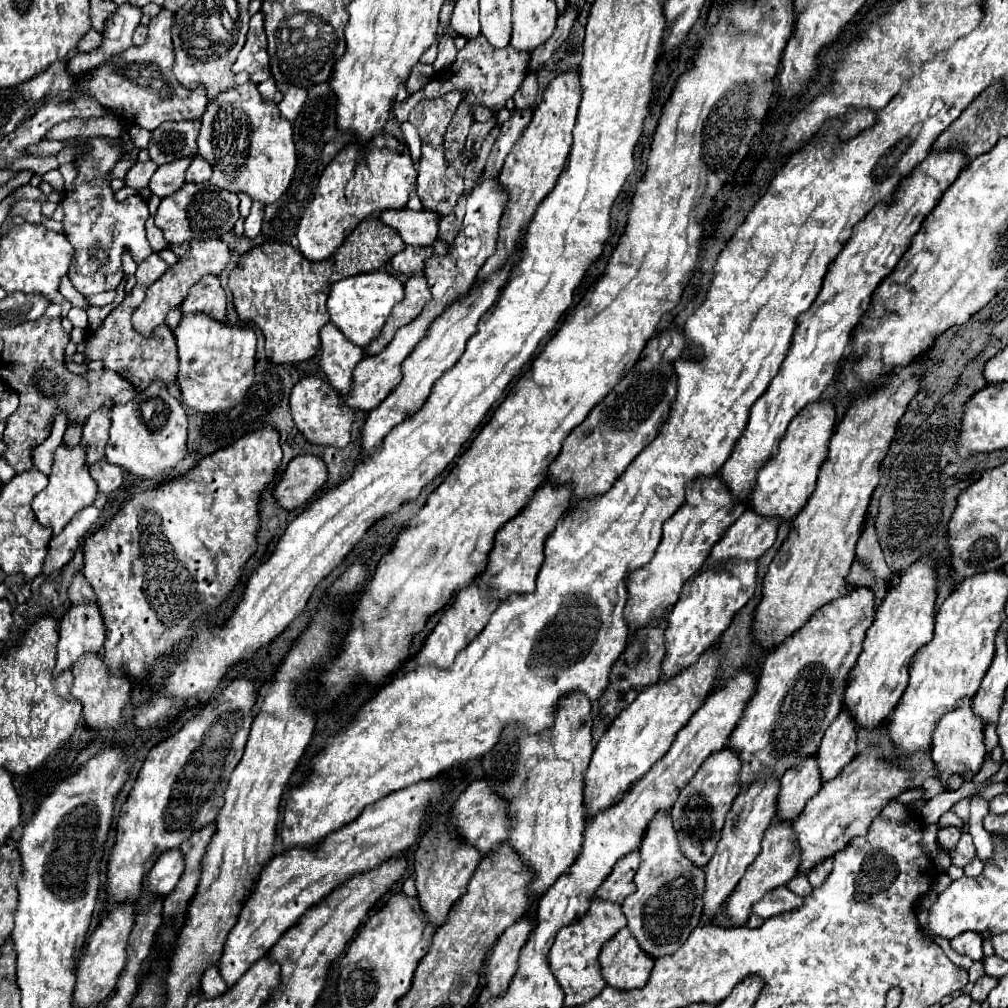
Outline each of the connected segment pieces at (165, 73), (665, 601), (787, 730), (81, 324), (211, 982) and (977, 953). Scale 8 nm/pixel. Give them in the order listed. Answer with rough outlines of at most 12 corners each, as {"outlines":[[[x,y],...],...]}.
{"outlines":[[[174,14],[78,88],[144,130],[202,120],[208,98],[172,72]],[[698,478],[654,558],[628,578],[630,635],[656,624],[744,512]],[[870,588],[766,656],[730,734],[740,784],[818,750],[874,622]],[[72,308],[68,318],[78,328],[88,328],[86,310]],[[208,966],[200,988],[206,1000],[228,990],[218,968]],[[974,932],[960,934],[950,940],[960,954],[980,960],[982,936]]]}

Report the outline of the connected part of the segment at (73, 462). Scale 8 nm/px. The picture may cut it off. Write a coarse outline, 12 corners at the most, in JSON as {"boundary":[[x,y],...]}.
{"boundary":[[82,444],[54,452],[48,486],[32,510],[58,536],[94,504]]}

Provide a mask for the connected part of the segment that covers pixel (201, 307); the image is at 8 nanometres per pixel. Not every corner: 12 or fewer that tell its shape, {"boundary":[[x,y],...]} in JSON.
{"boundary":[[204,276],[182,302],[184,314],[226,322],[226,294],[216,276]]}

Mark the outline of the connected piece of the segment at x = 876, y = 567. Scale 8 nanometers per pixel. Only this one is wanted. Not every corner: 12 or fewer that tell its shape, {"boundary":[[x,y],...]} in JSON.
{"boundary":[[866,520],[856,560],[880,578],[892,578],[874,522]]}

